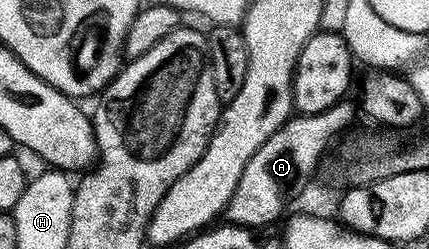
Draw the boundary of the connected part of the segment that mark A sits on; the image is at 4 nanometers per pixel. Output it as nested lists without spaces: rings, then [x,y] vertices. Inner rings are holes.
[[[342,99],[340,101],[335,101],[331,105],[327,105],[325,108],[321,110],[314,110],[307,114],[302,114],[306,116],[301,116],[301,114],[296,114],[290,118],[288,122],[284,124],[280,128],[280,130],[276,130],[275,134],[272,134],[271,138],[268,138],[268,141],[264,142],[263,146],[260,146],[260,149],[257,150],[256,154],[252,156],[242,168],[241,174],[238,176],[238,180],[234,187],[231,189],[230,196],[227,197],[225,206],[224,206],[224,213],[226,212],[227,218],[234,224],[234,226],[240,228],[249,228],[248,226],[264,226],[266,224],[272,223],[278,216],[279,218],[285,213],[287,209],[288,198],[292,197],[292,200],[297,199],[296,197],[306,186],[309,187],[309,184],[313,181],[313,176],[316,168],[316,162],[319,161],[319,156],[322,154],[325,149],[327,149],[330,145],[330,141],[332,138],[336,137],[344,128],[348,127],[354,120],[356,116],[356,110],[352,103],[348,102],[349,99]]]

